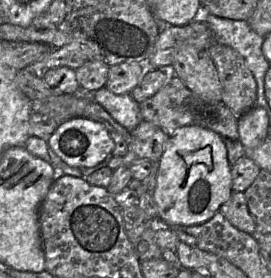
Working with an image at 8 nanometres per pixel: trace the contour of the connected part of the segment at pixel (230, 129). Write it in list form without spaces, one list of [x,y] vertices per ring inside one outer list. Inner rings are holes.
[[[170,69],[168,83],[150,98],[139,103],[140,113],[144,120],[160,127],[171,136],[178,128],[188,125],[197,125],[217,133],[223,140],[227,149],[227,158],[231,166],[246,155],[246,148],[239,139],[238,117],[222,101],[208,102],[190,91],[184,83],[173,75]]]

